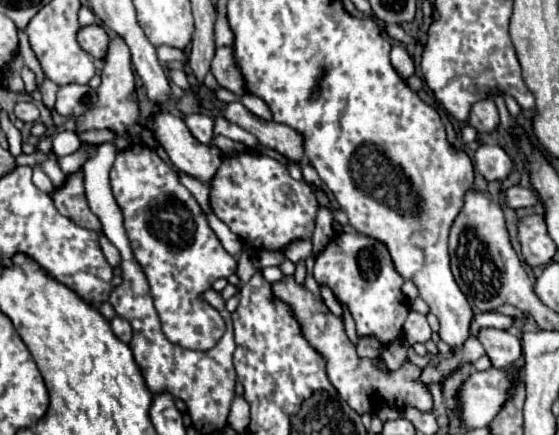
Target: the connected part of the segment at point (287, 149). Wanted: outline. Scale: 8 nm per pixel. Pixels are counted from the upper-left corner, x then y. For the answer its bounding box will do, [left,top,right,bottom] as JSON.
[225,102,305,162]

